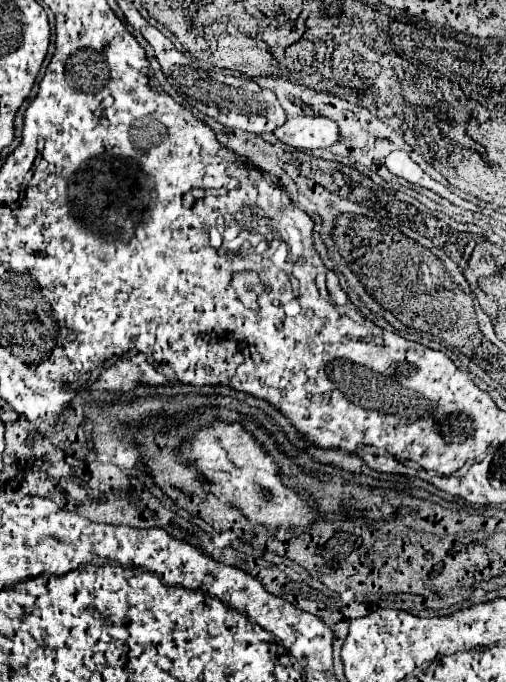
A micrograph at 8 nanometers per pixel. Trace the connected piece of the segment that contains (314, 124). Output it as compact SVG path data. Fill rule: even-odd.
M292 117L274 135L294 149L326 149L340 141L338 125L328 117Z

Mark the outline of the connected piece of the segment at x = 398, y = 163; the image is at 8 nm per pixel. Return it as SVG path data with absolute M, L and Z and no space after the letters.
M392 151L392 153L386 157L386 167L388 167L388 171L392 171L394 175L398 175L398 177L410 181L410 183L430 187L430 189L434 189L436 193L440 193L440 195L444 195L444 197L454 197L448 189L444 189L444 187L438 185L428 173L424 173L424 171L420 169L420 165L414 163L406 151Z

